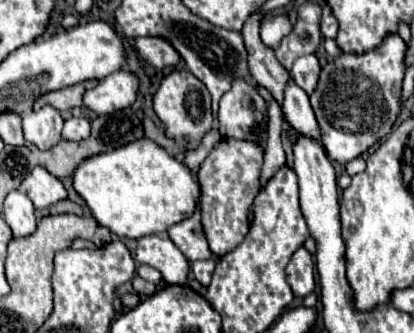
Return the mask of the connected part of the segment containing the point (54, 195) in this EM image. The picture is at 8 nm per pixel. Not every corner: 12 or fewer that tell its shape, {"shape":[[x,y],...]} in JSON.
{"shape":[[35,166],[19,190],[37,210],[67,198],[61,180]]}

